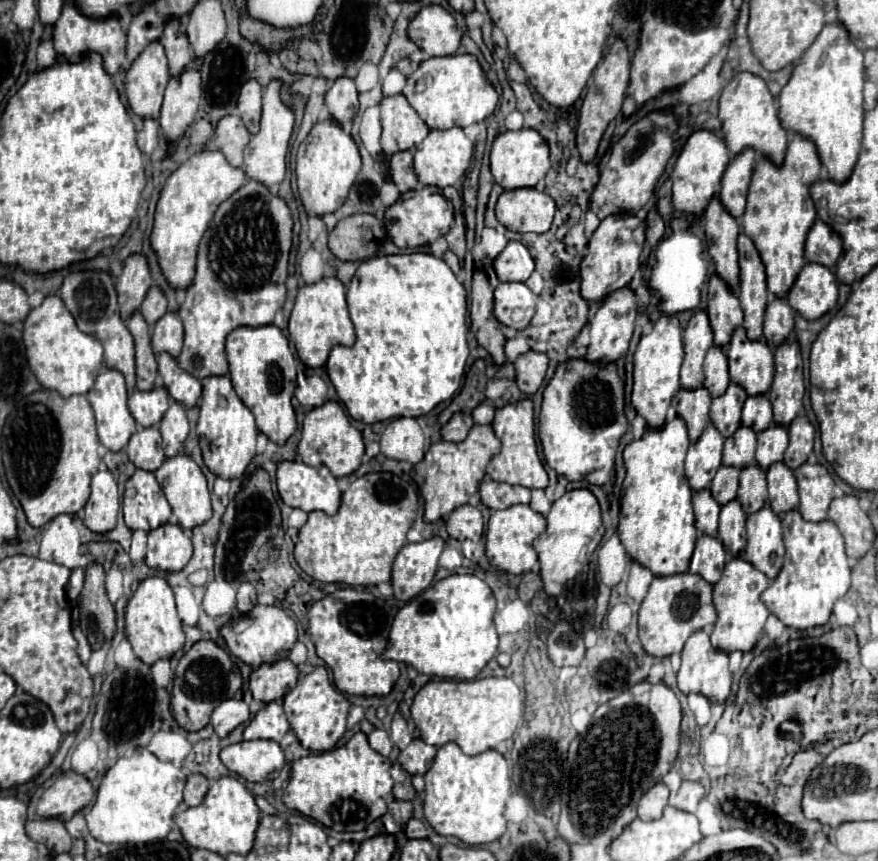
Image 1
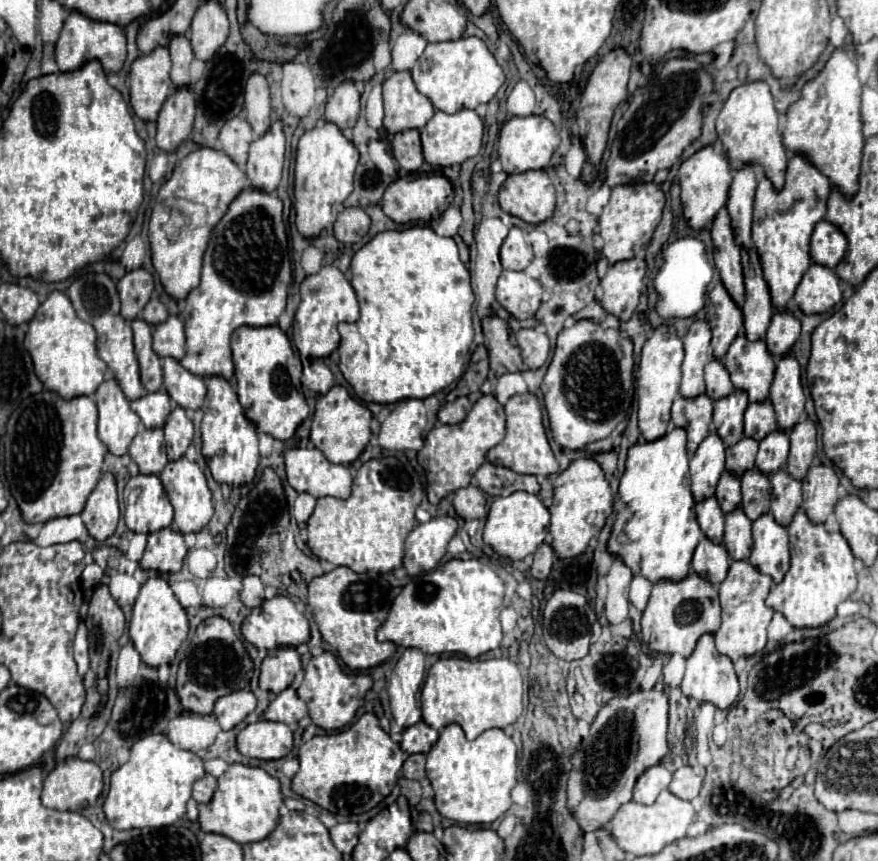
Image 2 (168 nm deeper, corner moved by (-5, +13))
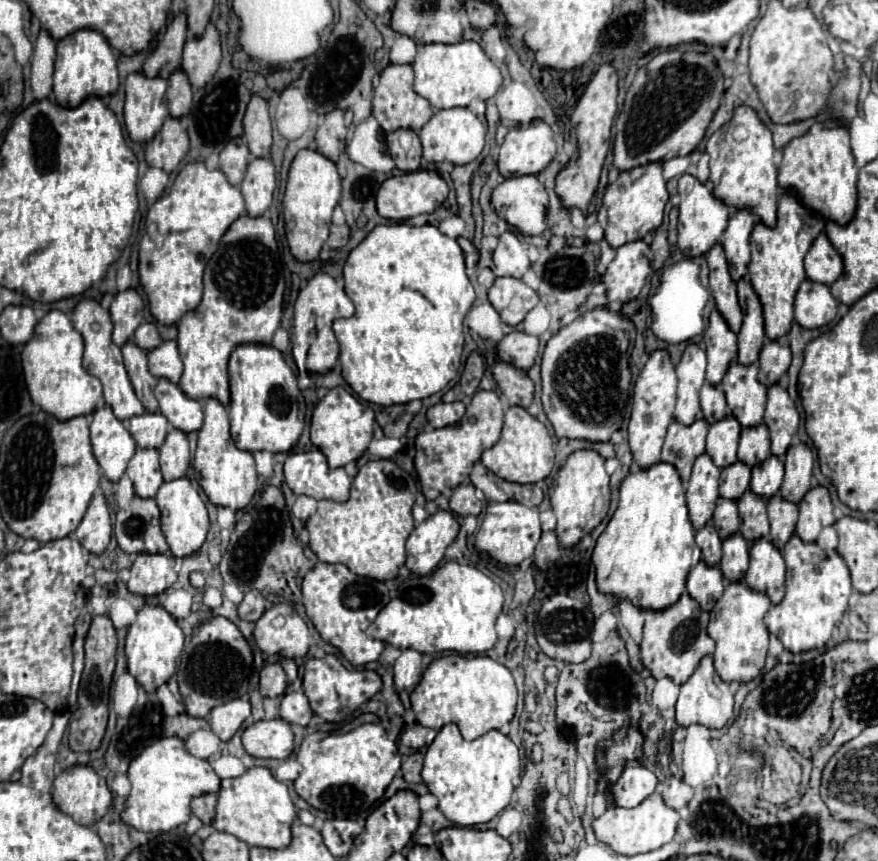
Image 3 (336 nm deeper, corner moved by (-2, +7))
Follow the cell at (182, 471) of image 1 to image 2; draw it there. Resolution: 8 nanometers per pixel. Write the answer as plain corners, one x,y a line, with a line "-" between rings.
180,458
176,462
168,462
166,468
160,474
160,480
164,484
164,492
170,498
174,506
174,528
180,534
190,534
190,532
200,532
212,518
214,514
214,504
212,504
212,494
206,484
206,476
200,470
196,462
190,462
188,458

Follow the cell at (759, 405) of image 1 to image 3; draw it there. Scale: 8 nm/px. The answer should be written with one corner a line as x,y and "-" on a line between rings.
765,424
753,426
753,428
743,428
741,432
741,440
739,440
739,460
753,466
761,460
765,460
765,456
769,456
769,430

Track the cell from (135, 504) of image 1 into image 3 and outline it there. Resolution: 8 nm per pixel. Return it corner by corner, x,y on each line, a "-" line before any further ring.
133,496
129,508
117,512
115,536
127,554
167,552
167,540
161,532
161,514
153,498

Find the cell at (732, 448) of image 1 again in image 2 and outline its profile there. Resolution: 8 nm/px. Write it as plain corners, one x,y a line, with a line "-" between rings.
742,438
736,446
730,446
726,450
726,470
740,478
744,472
754,468
756,452
758,452
758,442
752,438

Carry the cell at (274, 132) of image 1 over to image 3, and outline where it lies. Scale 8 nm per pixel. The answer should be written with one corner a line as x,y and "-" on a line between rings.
255,158
249,162
241,192
245,198
249,216
263,216
273,202
273,190
277,186
275,166
271,158

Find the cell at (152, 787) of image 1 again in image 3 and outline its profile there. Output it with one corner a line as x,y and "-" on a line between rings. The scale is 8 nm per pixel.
161,738
155,744
151,744
149,748
145,748
145,752
141,752
141,756
137,756
137,760
133,760
133,764
129,766
127,776
131,782
131,794
127,796
127,802
121,810
121,820
125,820
125,824
129,824
141,832
169,832
169,830
177,828
179,824
185,824
191,814
191,810
189,810
191,798
201,796
205,792
219,790
219,778
213,772
211,764
207,760
191,756
183,748
181,738

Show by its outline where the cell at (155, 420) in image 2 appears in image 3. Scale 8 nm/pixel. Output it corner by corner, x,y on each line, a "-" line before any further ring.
145,412
127,420
129,432
137,440
139,448
159,448
167,436
169,422
161,412

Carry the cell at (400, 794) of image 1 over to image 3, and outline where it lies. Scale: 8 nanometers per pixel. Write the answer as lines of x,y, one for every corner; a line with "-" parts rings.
415,752
411,754
403,766
401,766
401,774
405,778
405,782
409,784
421,784
421,768
423,768
423,754
421,752

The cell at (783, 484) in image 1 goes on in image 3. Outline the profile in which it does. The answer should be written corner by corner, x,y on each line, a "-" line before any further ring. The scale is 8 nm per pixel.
771,496
767,500
767,514
771,522
771,542
777,548
783,548
797,524
797,504
785,500
783,496

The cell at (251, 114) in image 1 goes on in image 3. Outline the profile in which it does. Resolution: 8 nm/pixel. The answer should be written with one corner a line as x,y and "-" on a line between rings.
253,94
247,104
245,118
243,118
243,130
245,130
245,140
247,140
251,154
255,158
269,156
269,148
273,142
271,140
271,118
269,118
267,102
259,94

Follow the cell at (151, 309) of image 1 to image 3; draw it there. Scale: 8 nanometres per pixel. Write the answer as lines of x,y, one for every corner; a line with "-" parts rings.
143,322
143,324
135,330
133,340
135,340
137,346
141,346
141,348
145,348
145,350
151,350
151,348
155,348
157,344
163,342
161,336
159,336
157,326
155,326
153,322

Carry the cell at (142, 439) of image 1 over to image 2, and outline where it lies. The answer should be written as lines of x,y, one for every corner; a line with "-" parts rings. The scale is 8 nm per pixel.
162,428
142,430
140,434
136,434
128,454
138,464
140,474
156,474
158,476
164,470
164,466
168,464

